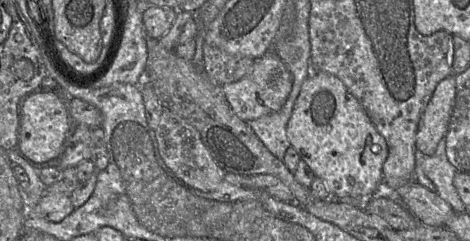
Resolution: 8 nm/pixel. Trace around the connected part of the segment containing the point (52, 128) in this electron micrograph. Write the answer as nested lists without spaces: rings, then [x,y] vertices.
[[[35,92],[21,102],[16,151],[37,170],[57,166],[70,135],[71,119],[65,103],[53,92]]]

